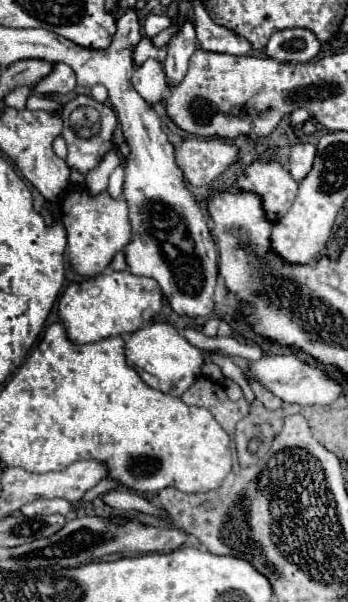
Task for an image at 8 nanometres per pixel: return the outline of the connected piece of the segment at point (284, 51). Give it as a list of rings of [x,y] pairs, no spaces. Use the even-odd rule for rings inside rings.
[[[307,28],[279,30],[269,38],[265,54],[279,62],[309,62],[321,50],[321,42]]]

